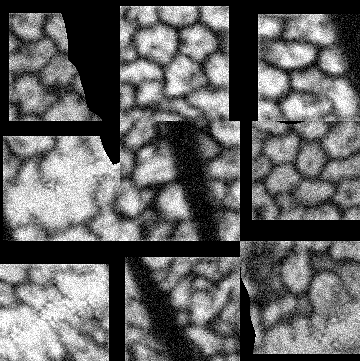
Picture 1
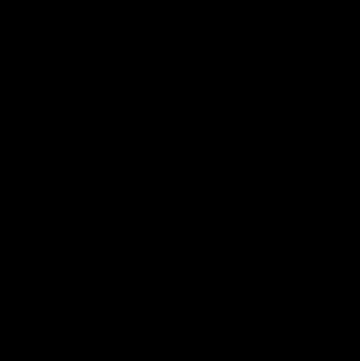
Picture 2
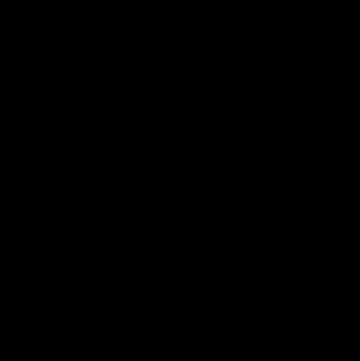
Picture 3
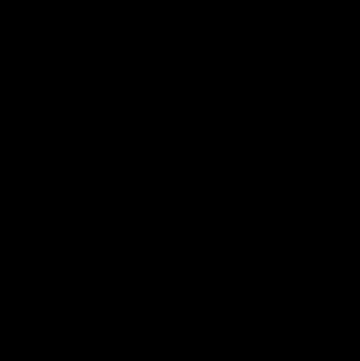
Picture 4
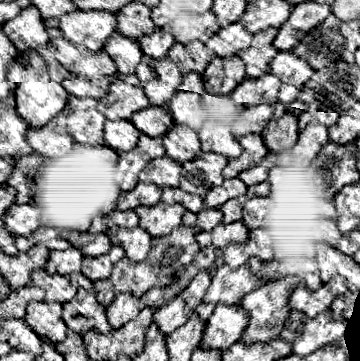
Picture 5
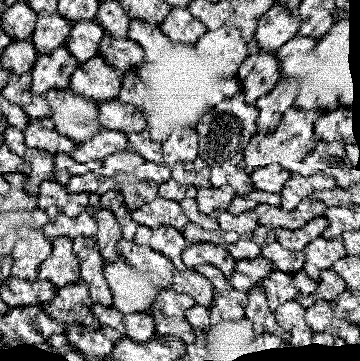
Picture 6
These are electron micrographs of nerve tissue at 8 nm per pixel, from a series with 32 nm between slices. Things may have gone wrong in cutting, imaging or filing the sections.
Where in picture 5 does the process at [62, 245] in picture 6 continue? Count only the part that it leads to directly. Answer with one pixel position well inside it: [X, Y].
[223, 325]

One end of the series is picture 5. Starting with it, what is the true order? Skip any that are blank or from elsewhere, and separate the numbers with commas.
5, 1, 6

